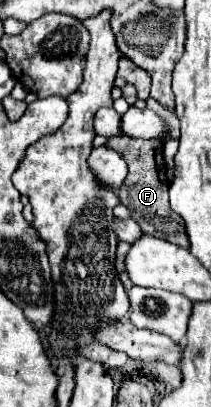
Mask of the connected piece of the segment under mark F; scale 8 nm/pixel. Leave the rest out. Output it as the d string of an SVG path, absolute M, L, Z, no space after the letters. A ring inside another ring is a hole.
M116 136L116 139L108 139L106 147L114 147L120 155L124 155L128 163L128 177L118 191L120 203L130 209L130 217L142 227L144 233L150 233L158 239L172 241L180 247L188 249L188 237L184 231L184 223L180 223L180 217L170 209L168 205L168 181L166 181L166 165L163 159L163 145L166 139L135 139L126 136Z

